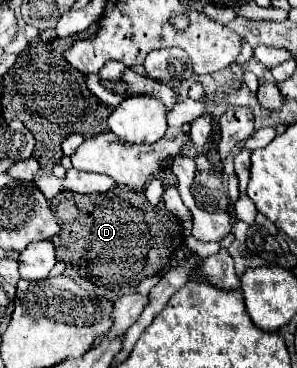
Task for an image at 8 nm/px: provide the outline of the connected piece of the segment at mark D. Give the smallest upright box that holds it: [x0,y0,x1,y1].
[50,186,184,290]

